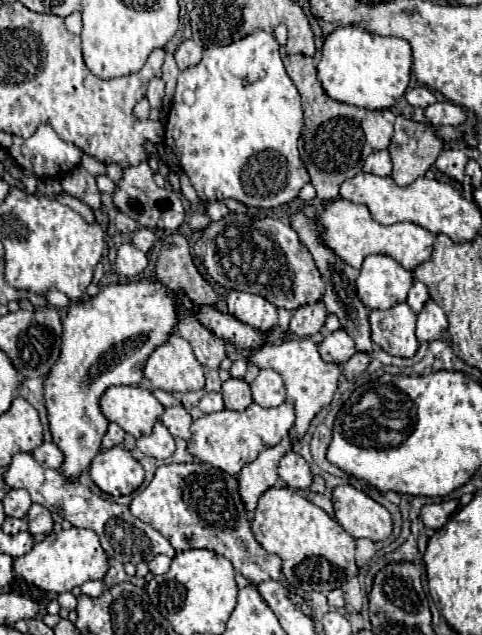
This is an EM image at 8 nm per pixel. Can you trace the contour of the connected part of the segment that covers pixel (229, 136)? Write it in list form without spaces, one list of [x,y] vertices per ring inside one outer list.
[[[256,30],[228,46],[208,48],[198,66],[180,72],[164,142],[178,154],[182,170],[188,174],[202,200],[232,198],[252,208],[276,208],[294,200],[300,188],[310,182],[298,156],[302,122],[300,94],[282,64],[278,42],[272,34]]]

